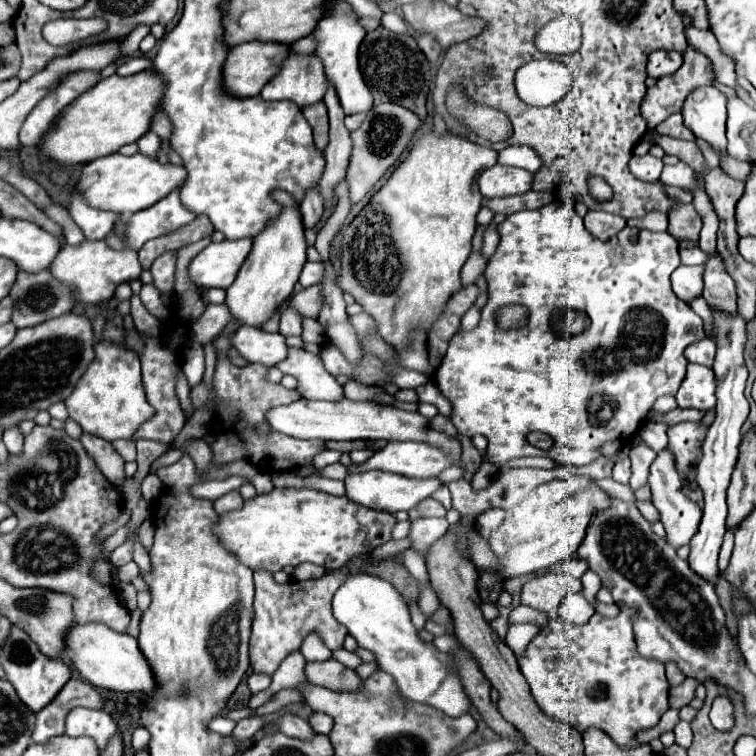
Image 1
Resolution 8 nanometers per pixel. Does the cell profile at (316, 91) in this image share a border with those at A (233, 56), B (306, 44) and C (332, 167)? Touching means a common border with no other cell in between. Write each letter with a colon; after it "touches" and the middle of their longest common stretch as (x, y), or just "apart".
A: touches (277, 70)
B: touches (299, 52)
C: touches (325, 90)

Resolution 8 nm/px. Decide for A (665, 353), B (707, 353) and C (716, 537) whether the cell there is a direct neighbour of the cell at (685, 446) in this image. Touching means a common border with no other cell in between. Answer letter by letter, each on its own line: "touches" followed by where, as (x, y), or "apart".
A: apart
B: apart
C: touches (700, 448)

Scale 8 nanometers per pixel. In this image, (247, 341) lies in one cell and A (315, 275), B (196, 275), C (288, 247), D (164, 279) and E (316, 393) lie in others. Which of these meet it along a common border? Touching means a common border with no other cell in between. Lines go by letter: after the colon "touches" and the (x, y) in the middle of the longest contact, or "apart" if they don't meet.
A: apart
B: apart
C: touches (250, 325)
D: apart
E: touches (282, 359)

